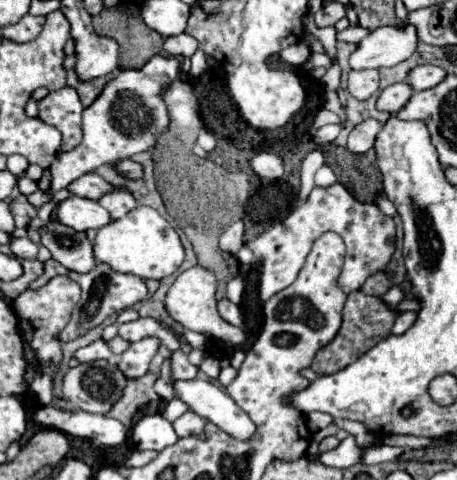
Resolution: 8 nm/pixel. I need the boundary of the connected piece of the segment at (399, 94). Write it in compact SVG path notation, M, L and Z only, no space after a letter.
M397 82L381 92L381 96L377 100L377 108L385 110L389 114L399 112L409 102L411 96L413 96L413 88L409 88L407 82Z

